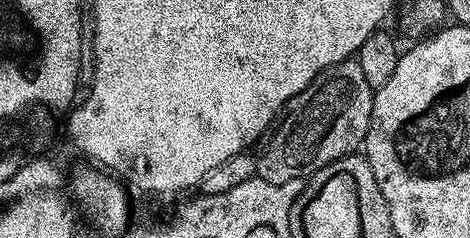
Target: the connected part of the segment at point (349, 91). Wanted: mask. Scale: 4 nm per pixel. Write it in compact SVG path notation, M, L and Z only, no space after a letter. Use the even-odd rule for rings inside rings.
M356 60L340 62L315 76L281 109L256 143L256 177L276 186L296 178L305 180L345 154L358 153L371 124L374 93Z

